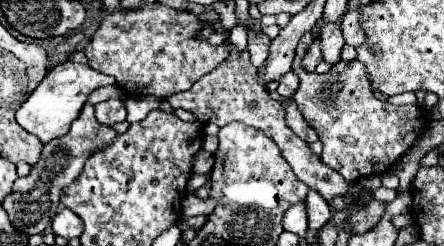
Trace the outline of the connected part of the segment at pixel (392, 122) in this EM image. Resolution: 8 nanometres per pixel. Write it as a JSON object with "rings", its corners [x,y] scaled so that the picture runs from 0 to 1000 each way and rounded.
{"rings":[[[691,134],[669,183],[660,297],[673,313],[678,346],[660,402],[687,492],[714,533],[714,557],[727,581],[723,654],[786,744],[827,711],[867,703],[939,565],[939,541],[953,524],[953,459],[939,435],[899,451],[890,427],[845,402],[827,297],[809,248],[768,248],[732,305],[691,297],[678,272],[678,240],[700,175],[705,142]]]}

